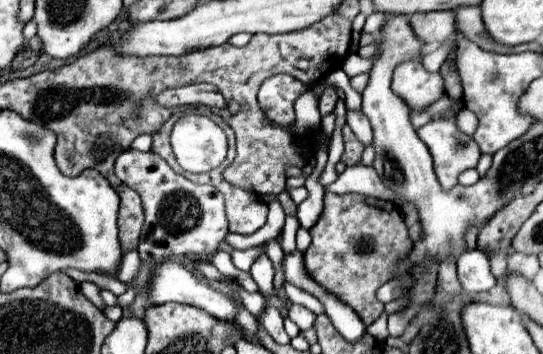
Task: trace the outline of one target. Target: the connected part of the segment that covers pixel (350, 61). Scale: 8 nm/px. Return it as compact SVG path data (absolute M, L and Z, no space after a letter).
M352 52L347 56L342 69L351 78L360 73L369 72L375 59L376 55L370 58L362 58L358 56L358 54Z

